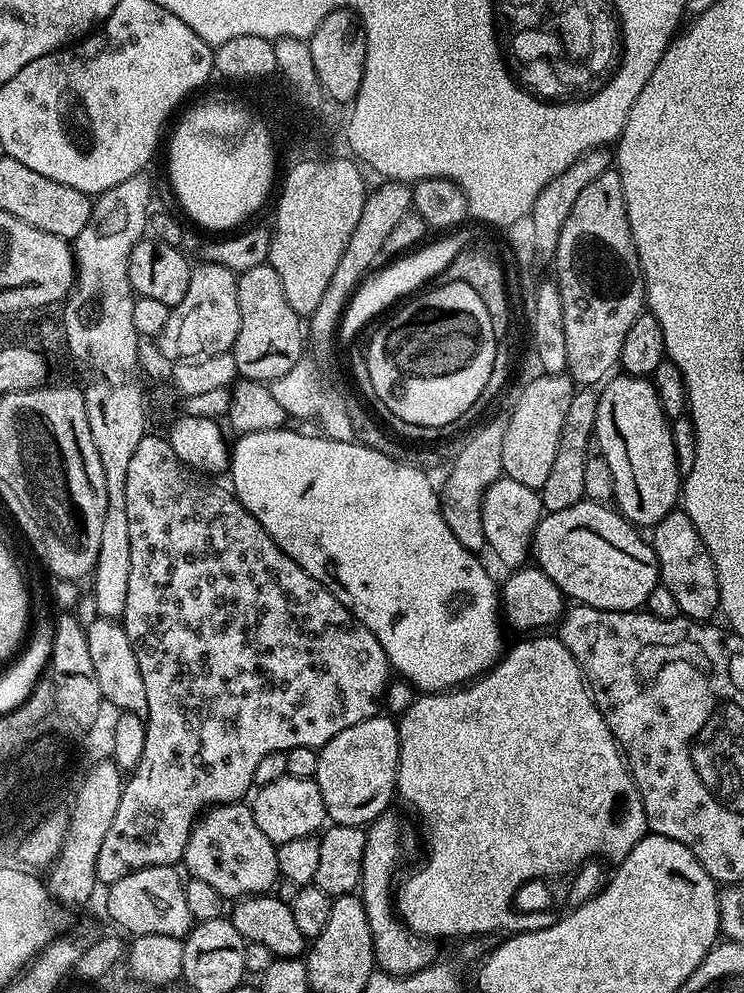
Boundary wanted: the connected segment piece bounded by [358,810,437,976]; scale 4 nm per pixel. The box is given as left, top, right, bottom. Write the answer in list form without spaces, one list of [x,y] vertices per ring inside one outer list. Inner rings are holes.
[[[389,810],[367,825],[366,854],[362,854],[362,874],[358,895],[364,904],[366,922],[370,926],[379,971],[405,976],[422,970],[427,964],[433,963],[437,956],[436,948],[432,945],[435,943],[427,936],[420,936],[410,931],[394,911],[396,859],[400,856],[400,839],[404,836],[404,828],[394,812]]]

